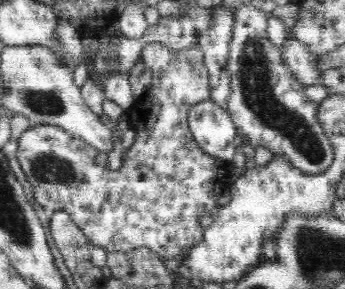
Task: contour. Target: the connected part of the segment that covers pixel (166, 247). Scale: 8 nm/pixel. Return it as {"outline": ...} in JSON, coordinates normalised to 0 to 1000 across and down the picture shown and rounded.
{"outline":[[[441,145],[426,149],[414,163],[406,197],[417,208],[417,221],[435,228],[435,242],[441,242],[441,304],[412,343],[394,343],[383,370],[368,377],[374,439],[383,439],[391,453],[391,488],[380,509],[359,516],[357,561],[348,585],[333,592],[319,588],[310,533],[284,522],[275,509],[249,495],[241,478],[200,464],[177,439],[128,429],[90,436],[87,446],[58,467],[49,481],[55,495],[49,512],[49,554],[72,609],[81,616],[81,626],[93,637],[101,699],[125,720],[154,723],[157,734],[168,727],[191,730],[209,751],[212,772],[255,820],[267,851],[301,855],[301,865],[316,875],[330,869],[359,869],[371,875],[371,869],[388,869],[400,862],[400,855],[429,855],[441,872],[461,879],[472,903],[501,900],[516,893],[528,862],[557,862],[574,841],[583,841],[594,789],[580,775],[580,758],[586,744],[597,737],[623,737],[620,713],[626,709],[626,696],[632,696],[632,685],[652,657],[664,654],[661,626],[667,595],[658,581],[658,561],[591,529],[591,522],[568,502],[557,450],[551,450],[551,436],[545,436],[542,398],[551,374],[559,363],[577,360],[583,349],[600,346],[612,329],[612,287],[603,280],[603,242],[591,225],[588,183],[580,159],[568,152],[554,166],[504,180],[504,173],[493,173],[487,159],[475,159],[458,145]]]}

